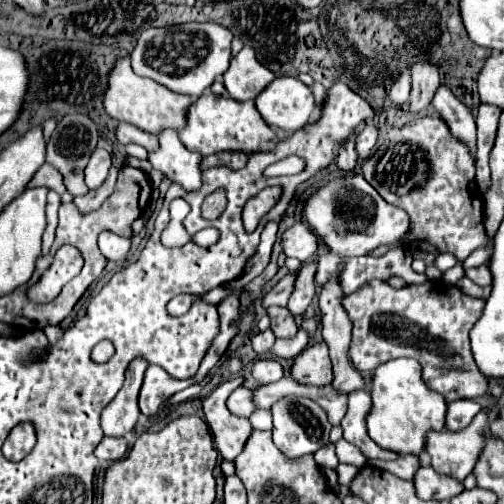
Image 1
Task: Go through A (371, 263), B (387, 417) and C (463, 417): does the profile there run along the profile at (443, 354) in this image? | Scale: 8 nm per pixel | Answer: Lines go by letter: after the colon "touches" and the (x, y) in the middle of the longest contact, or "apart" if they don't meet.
A: touches (366, 284)
B: touches (421, 374)
C: touches (463, 399)

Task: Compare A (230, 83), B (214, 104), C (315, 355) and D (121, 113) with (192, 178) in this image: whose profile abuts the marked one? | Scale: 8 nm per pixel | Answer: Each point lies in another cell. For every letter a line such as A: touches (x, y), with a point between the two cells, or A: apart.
A: apart
B: touches (186, 146)
C: apart
D: touches (165, 128)

